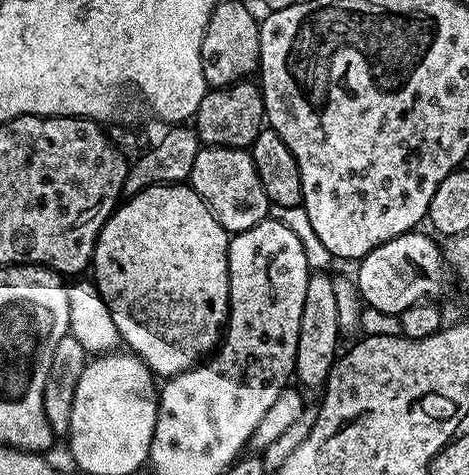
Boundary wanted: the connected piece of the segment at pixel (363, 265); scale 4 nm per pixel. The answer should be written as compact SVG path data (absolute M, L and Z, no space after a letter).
M412 231L369 251L359 262L359 273L357 272L357 284L359 286L360 298L370 308L382 313L403 313L405 307L424 299L434 298L435 292L443 285L443 269L445 270L444 252L431 237L419 233L423 231Z

